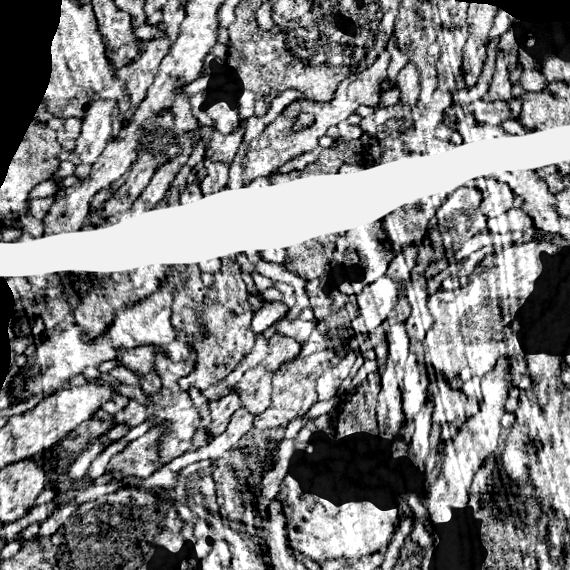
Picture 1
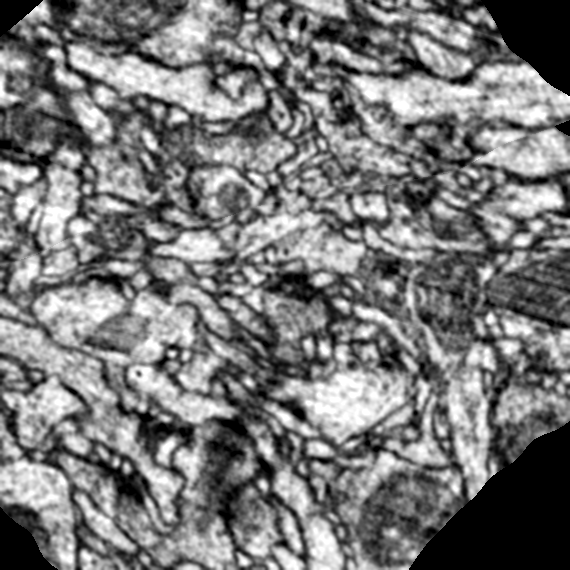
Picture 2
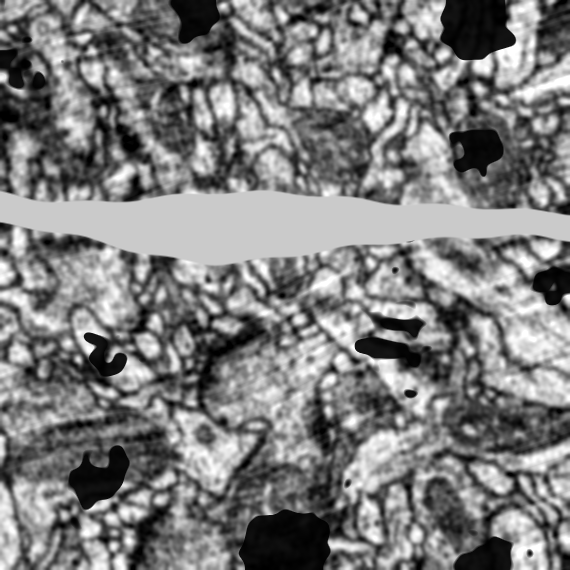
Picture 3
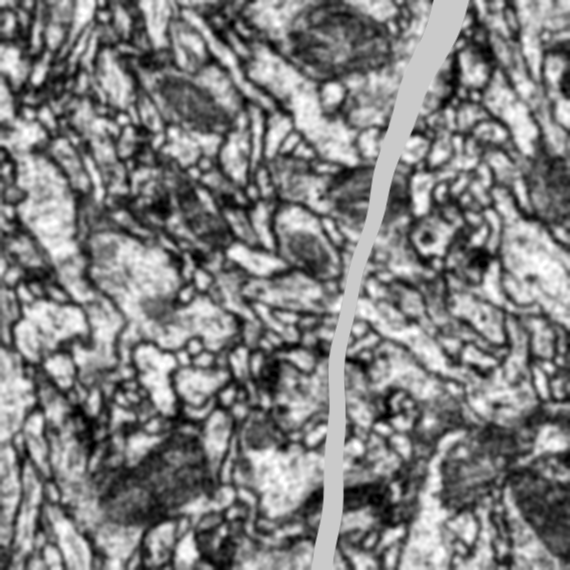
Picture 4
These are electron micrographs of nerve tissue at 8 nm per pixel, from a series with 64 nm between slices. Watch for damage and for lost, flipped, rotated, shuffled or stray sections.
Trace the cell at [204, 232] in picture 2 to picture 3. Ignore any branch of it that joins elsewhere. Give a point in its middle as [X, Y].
[203, 159]

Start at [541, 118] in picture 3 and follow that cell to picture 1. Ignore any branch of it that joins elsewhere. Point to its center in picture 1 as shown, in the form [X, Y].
[70, 129]

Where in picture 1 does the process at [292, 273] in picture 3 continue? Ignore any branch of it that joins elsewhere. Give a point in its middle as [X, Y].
[361, 257]

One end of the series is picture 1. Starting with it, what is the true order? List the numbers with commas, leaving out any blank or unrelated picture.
1, 2, 4, 3

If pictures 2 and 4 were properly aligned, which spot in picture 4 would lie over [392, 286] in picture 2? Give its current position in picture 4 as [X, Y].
[440, 430]

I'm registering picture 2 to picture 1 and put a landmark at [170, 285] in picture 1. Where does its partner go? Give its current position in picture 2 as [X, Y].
[379, 87]

